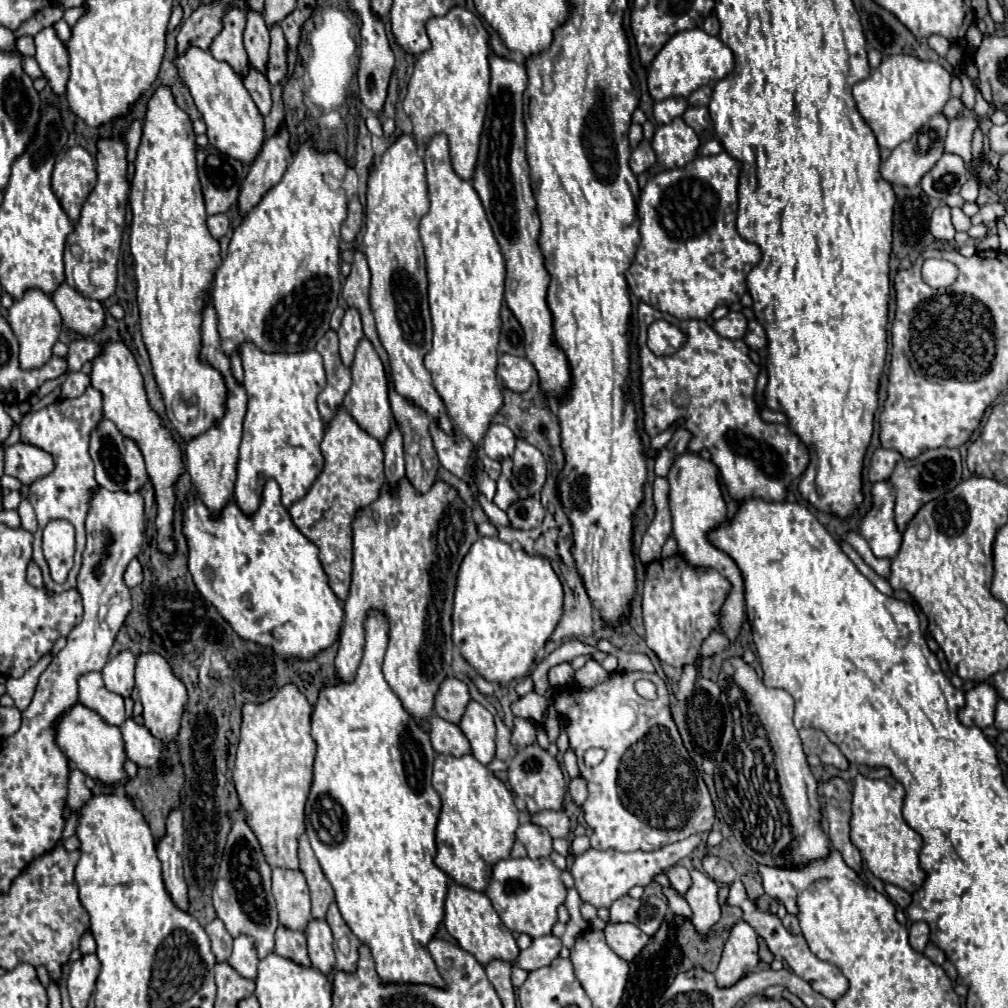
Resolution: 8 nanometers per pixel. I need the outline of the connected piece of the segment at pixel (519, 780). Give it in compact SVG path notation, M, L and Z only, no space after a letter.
M530 745L528 749L522 749L520 753L512 755L510 767L508 767L508 783L512 791L526 801L526 807L530 813L538 813L544 809L562 809L562 799L564 799L564 775L558 767L558 761L550 757L548 751L540 749L538 745Z

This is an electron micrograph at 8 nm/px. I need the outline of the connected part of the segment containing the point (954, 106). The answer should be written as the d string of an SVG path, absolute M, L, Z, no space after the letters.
M950 99L946 105L944 105L944 109L942 109L942 113L948 117L948 119L952 119L952 117L956 117L960 111L964 109L964 105L962 105L962 99Z

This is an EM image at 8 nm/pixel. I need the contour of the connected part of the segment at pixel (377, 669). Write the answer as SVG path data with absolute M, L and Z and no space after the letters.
M374 611L364 625L366 631L366 645L364 645L364 657L360 661L360 667L356 671L356 677L352 681L342 681L338 677L334 677L332 681L328 681L318 695L318 703L312 709L312 737L318 745L316 749L316 759L314 759L314 781L312 781L312 789L306 801L306 833L310 837L310 845L328 877L328 881L334 887L336 893L336 903L340 907L340 915L344 917L344 921L348 923L348 927L352 929L352 933L370 947L372 957L376 961L376 971L380 975L380 979L384 983L388 981L412 981L412 983L428 983L428 985L436 985L436 987L444 987L442 977L438 975L438 969L428 953L428 941L434 937L438 923L444 917L444 891L448 889L448 877L444 875L442 869L436 867L434 857L436 857L436 839L434 839L434 831L436 831L436 821L440 815L440 797L432 787L432 763L436 757L436 751L432 749L428 731L404 709L402 701L398 699L398 695L392 691L392 687L386 683L384 675L382 675L382 661L384 661L384 653L386 653L386 645L388 645L388 617L382 611Z

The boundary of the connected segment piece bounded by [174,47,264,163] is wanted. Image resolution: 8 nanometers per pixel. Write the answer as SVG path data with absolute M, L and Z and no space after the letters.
M188 47L174 59L174 65L208 125L206 135L210 143L242 163L252 163L264 143L264 123L250 93L242 85L240 75L226 61L214 59L200 47Z

